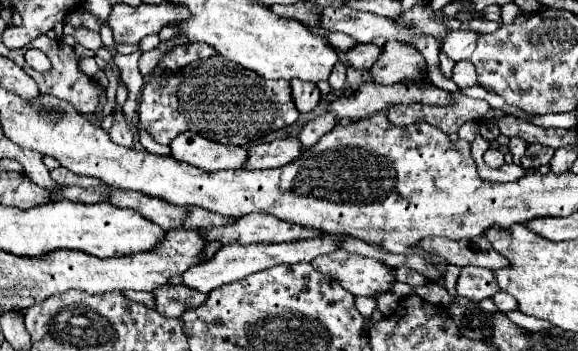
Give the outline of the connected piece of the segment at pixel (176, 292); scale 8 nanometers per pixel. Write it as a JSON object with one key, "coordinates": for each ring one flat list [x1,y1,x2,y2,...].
{"coordinates":[[166,284,166,288,156,288,154,290,154,300,156,300,156,312,162,316,172,316,178,318,186,308,192,308,194,304,202,304,206,298,202,292,194,292,190,288,184,288,184,284,172,286]]}

